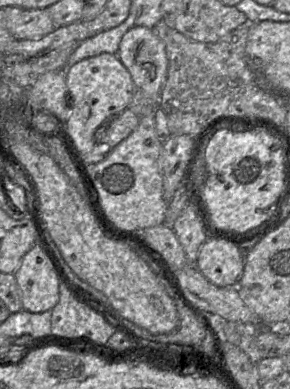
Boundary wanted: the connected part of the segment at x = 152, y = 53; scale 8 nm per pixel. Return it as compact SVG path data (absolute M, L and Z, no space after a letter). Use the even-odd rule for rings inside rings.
M143 26L133 27L123 35L119 43L118 52L116 55L130 73L133 83L135 84L137 89L141 89L149 98L157 101L159 107L161 92L168 72L168 57L166 54L164 42L156 35L154 30L151 28Z

